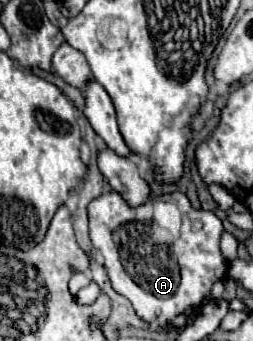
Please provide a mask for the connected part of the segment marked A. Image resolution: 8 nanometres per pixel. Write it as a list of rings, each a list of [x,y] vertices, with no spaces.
[[[111,191],[87,205],[89,235],[93,247],[103,257],[113,289],[133,303],[141,319],[147,323],[159,321],[159,325],[167,325],[175,315],[199,305],[209,295],[211,285],[227,277],[227,261],[219,249],[219,237],[223,233],[221,219],[213,211],[193,209],[189,199],[179,191],[171,193],[171,201],[181,209],[181,231],[167,259],[149,257],[143,249],[143,223],[151,223],[153,219],[151,201],[131,207],[117,191]]]

